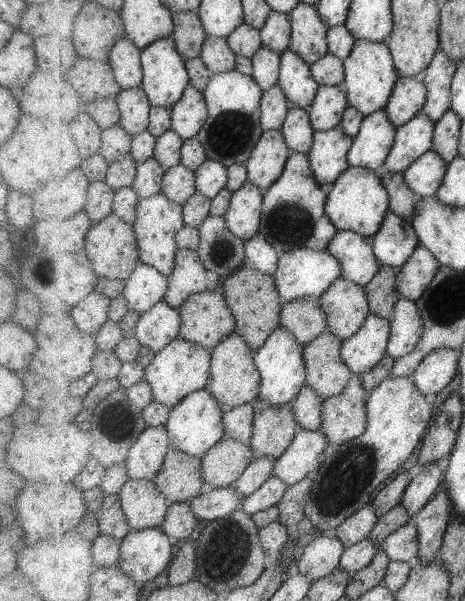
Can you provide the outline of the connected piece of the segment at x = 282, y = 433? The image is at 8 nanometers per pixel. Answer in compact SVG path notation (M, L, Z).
M265 400L255 401L254 434L249 445L260 453L279 459L301 431L293 406L274 406Z

